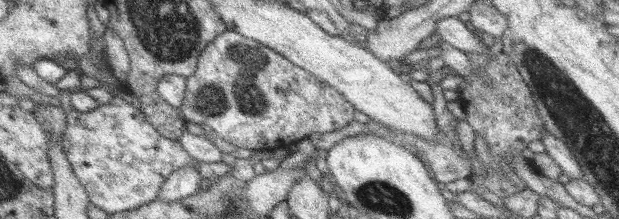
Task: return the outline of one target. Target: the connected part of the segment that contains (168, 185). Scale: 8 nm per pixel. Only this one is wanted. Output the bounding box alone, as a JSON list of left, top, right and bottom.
[159,162,201,202]

